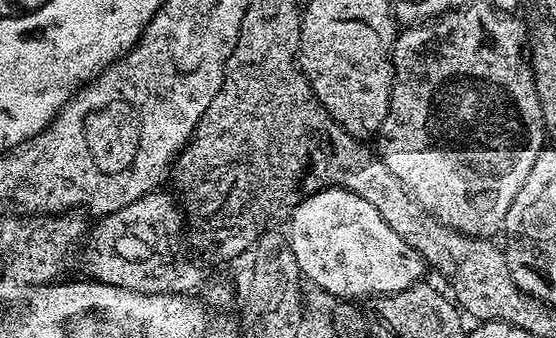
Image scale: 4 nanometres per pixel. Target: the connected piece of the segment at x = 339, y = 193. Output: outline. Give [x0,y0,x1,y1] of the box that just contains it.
[289,188,424,302]

